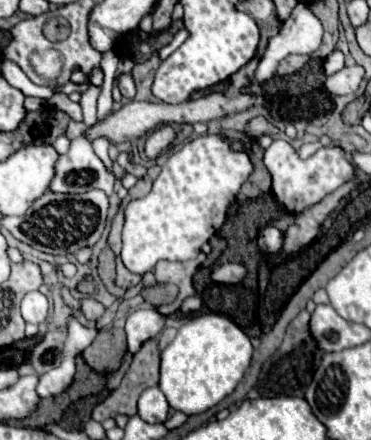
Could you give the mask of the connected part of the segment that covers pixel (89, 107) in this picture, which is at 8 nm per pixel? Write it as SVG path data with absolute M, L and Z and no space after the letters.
M90 86L86 92L82 92L80 106L82 106L82 112L84 112L84 124L88 128L92 128L96 124L96 100L98 100L98 94L100 94L98 86Z

